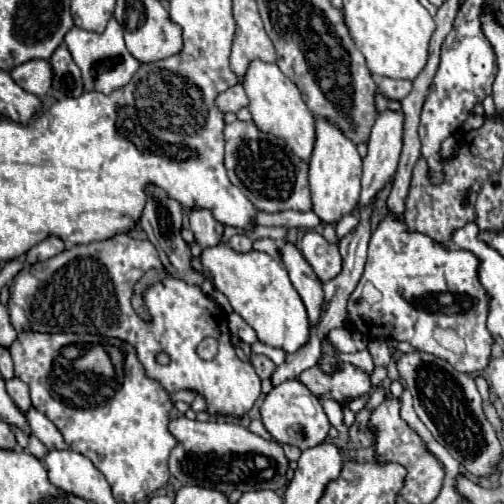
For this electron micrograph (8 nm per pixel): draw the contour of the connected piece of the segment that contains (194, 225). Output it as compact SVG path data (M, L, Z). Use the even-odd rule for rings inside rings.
M192 208L190 212L190 230L194 232L194 238L200 246L216 246L220 244L220 236L224 226L214 220L212 212L206 208Z

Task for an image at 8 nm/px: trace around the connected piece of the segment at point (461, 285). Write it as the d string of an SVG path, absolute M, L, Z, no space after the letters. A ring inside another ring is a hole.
M388 212L370 238L364 274L348 300L348 320L368 340L388 338L398 342L410 342L416 350L446 360L458 372L466 374L482 372L488 364L494 340L486 328L488 296L484 296L484 288L480 288L480 282L476 280L476 268L478 260L476 256L472 256L472 252L450 250L448 246L432 240L422 232L410 232L404 220ZM430 316L436 318L436 328L432 332L430 332Z

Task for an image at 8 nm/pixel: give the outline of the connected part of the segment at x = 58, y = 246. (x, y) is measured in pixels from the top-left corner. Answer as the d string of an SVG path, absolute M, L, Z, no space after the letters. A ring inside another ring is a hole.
M48 236L46 240L42 240L40 244L32 246L28 252L26 252L26 262L28 264L36 264L36 262L44 262L56 254L60 254L64 250L64 242L58 238L58 236Z

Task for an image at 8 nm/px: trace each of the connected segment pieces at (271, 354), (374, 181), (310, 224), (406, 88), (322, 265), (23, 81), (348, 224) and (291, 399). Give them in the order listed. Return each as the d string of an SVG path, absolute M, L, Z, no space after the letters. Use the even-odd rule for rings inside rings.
M259 340L254 344L261 344L261 352L258 352L256 354L264 354L268 356L277 366L281 364L281 352L285 352L284 350L270 347L260 342Z
M384 110L368 140L368 156L364 158L362 174L362 196L360 206L368 204L384 184L394 176L404 134L404 114L400 110Z
M284 210L284 212L274 212L274 214L266 214L266 212L258 212L254 216L254 222L260 226L286 226L286 228L314 228L320 224L320 218L310 210L310 212L292 212L292 210Z
M382 78L378 84L378 90L382 96L388 100L402 100L410 90L412 82L410 80L392 80L392 78Z
M318 232L304 234L304 238L300 240L300 252L308 260L320 282L332 280L332 276L336 276L342 268L342 260L336 244L328 244L324 236Z
M30 60L10 70L12 80L30 94L42 96L50 90L52 84L52 68L46 60Z
M354 214L344 216L344 218L336 224L336 236L342 238L342 236L346 236L352 228L356 228L356 216L354 216Z
M286 380L286 382L274 386L266 394L266 398L260 406L260 414L262 414L262 422L264 422L266 430L274 436L276 442L298 446L300 450L322 444L330 430L330 422L328 422L326 412L322 410L320 400L300 380Z

